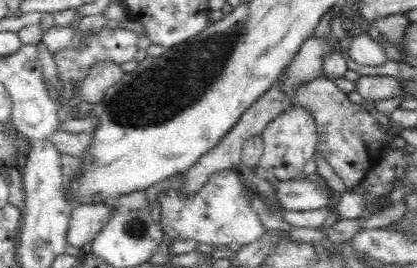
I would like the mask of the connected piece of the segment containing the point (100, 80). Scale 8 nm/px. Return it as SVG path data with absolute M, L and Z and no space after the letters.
M97 60L86 71L80 86L81 101L96 103L103 99L105 90L123 77L121 64L111 60Z

